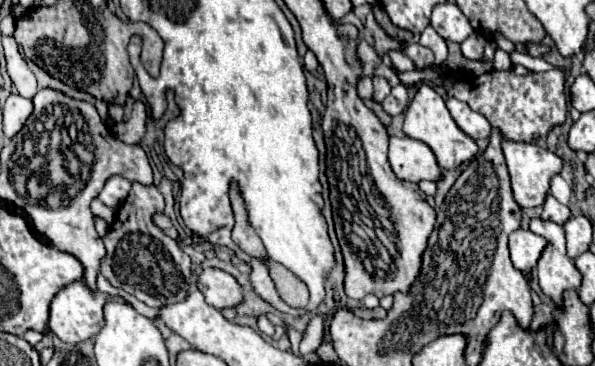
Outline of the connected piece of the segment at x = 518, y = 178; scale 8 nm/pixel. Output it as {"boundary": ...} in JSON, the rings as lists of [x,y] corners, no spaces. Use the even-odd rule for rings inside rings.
{"boundary":[[[504,140],[502,144],[504,156],[506,156],[506,164],[510,170],[510,178],[512,178],[512,190],[514,190],[514,200],[518,202],[520,208],[534,208],[534,206],[542,206],[548,192],[550,192],[550,180],[560,174],[562,170],[562,160],[560,156],[556,156],[550,150],[544,150],[536,144],[528,144],[528,142],[512,142],[512,140]]]}

